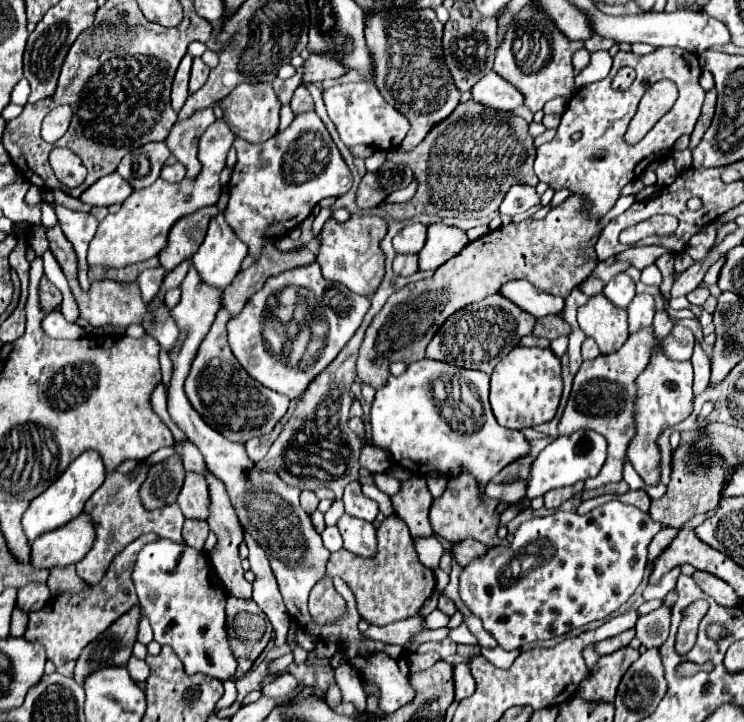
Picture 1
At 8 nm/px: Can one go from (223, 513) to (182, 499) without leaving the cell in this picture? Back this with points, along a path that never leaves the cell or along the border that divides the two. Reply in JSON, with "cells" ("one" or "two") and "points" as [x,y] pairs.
{"cells":"two","points":[[203,474],[205,480],[207,481],[210,500],[207,521]]}

